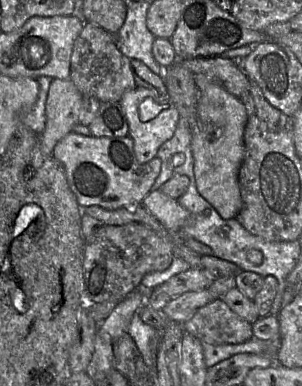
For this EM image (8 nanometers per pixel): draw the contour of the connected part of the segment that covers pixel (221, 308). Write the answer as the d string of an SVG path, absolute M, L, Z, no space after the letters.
M222 298L201 307L183 324L189 333L209 344L240 344L251 339L253 326L237 315Z

